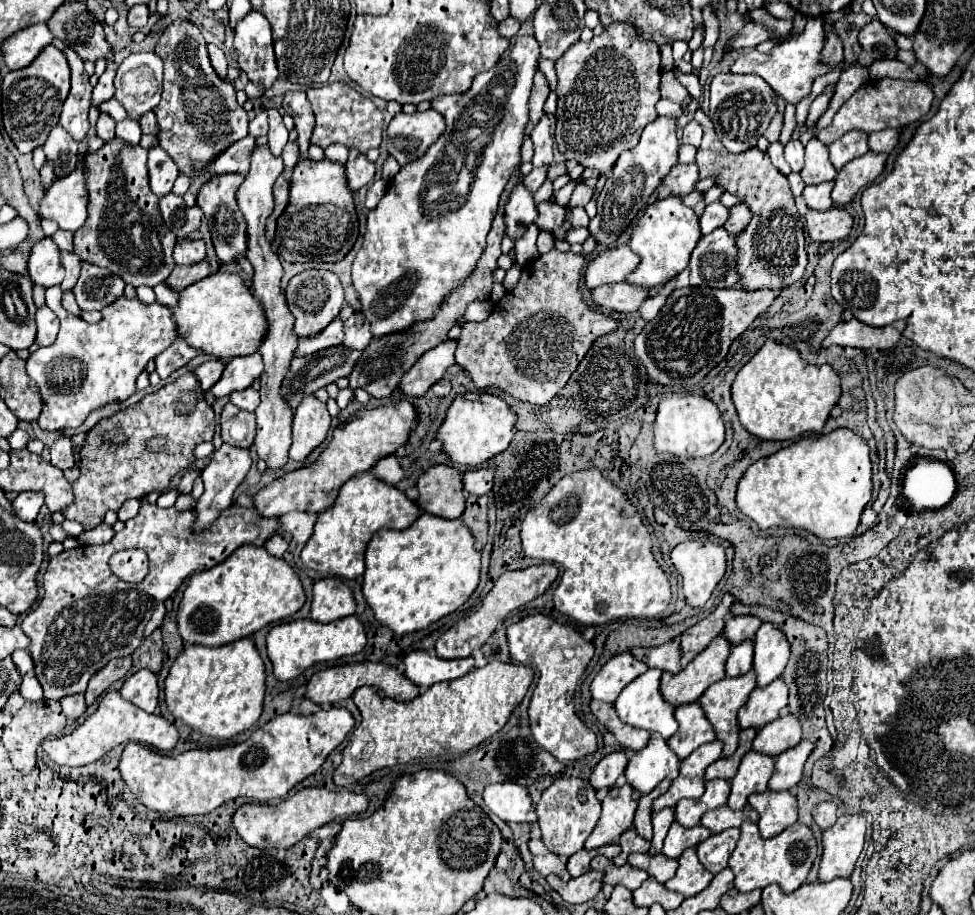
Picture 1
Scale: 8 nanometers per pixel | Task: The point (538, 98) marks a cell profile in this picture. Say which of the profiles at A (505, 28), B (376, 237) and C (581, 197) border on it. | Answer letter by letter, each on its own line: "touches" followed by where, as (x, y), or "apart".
A: apart
B: touches (528, 102)
C: apart

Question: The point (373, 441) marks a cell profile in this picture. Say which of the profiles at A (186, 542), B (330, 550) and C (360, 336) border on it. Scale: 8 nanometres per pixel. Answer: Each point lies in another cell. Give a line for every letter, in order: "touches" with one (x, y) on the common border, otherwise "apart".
A: touches (269, 517)
B: touches (341, 487)
C: apart

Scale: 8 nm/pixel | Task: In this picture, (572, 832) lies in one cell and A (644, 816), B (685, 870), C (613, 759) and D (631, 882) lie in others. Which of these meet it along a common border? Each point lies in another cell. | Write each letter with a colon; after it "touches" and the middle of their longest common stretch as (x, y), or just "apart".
A: apart
B: apart
C: touches (592, 785)
D: apart

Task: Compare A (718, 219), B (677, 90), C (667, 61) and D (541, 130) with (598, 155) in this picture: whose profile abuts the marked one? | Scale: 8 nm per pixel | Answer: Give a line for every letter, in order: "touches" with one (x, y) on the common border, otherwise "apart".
A: apart
B: touches (659, 85)
C: touches (660, 60)
D: touches (554, 139)

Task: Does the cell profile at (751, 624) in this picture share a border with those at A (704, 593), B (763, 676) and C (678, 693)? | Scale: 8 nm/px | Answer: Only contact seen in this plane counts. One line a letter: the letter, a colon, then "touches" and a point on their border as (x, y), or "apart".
A: apart
B: touches (756, 631)
C: touches (727, 638)

